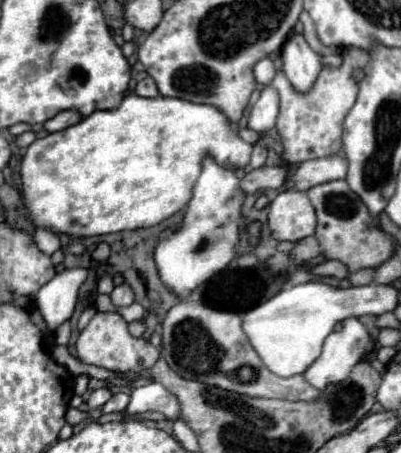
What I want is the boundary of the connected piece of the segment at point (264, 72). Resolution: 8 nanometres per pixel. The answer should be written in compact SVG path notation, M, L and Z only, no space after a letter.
M268 57L260 59L260 61L256 63L256 67L254 67L254 77L256 77L256 81L262 83L262 85L270 83L272 77L274 77L274 73L276 73L274 63L272 63L272 59L268 59Z

